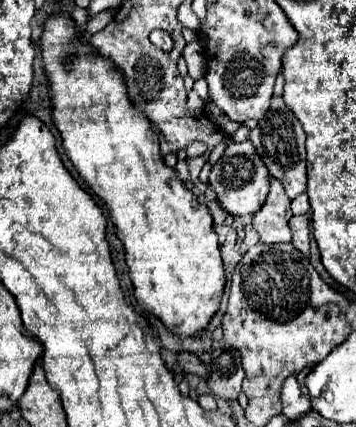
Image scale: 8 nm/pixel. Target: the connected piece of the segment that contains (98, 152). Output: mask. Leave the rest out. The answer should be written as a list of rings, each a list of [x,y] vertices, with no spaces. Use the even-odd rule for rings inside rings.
[[[50,17],[44,25],[44,33],[42,33],[42,55],[44,55],[44,69],[48,73],[48,79],[52,83],[52,103],[54,103],[54,123],[62,135],[62,147],[66,151],[66,155],[70,157],[74,169],[78,171],[78,175],[86,181],[86,185],[90,187],[90,191],[100,197],[110,213],[110,219],[116,227],[116,235],[118,239],[124,243],[124,251],[126,251],[126,265],[130,269],[130,279],[134,283],[134,293],[138,303],[142,305],[144,311],[148,311],[150,315],[158,317],[166,329],[170,329],[172,333],[180,335],[180,337],[200,337],[206,327],[210,325],[214,313],[218,311],[222,293],[224,293],[224,283],[226,283],[226,275],[224,275],[224,261],[222,261],[222,253],[220,253],[220,243],[218,243],[218,235],[212,227],[212,215],[208,211],[206,205],[202,205],[192,191],[176,177],[176,171],[164,165],[164,159],[160,157],[160,147],[158,147],[158,135],[156,131],[150,127],[150,121],[146,119],[146,115],[142,115],[140,111],[134,111],[134,107],[130,107],[130,99],[126,99],[126,85],[122,83],[122,77],[118,75],[118,71],[114,71],[114,65],[108,59],[102,59],[100,55],[94,53],[94,49],[90,45],[84,45],[78,37],[78,31],[74,27],[74,23],[70,21],[70,17]],[[66,57],[74,57],[74,63],[70,67],[64,65]]]

